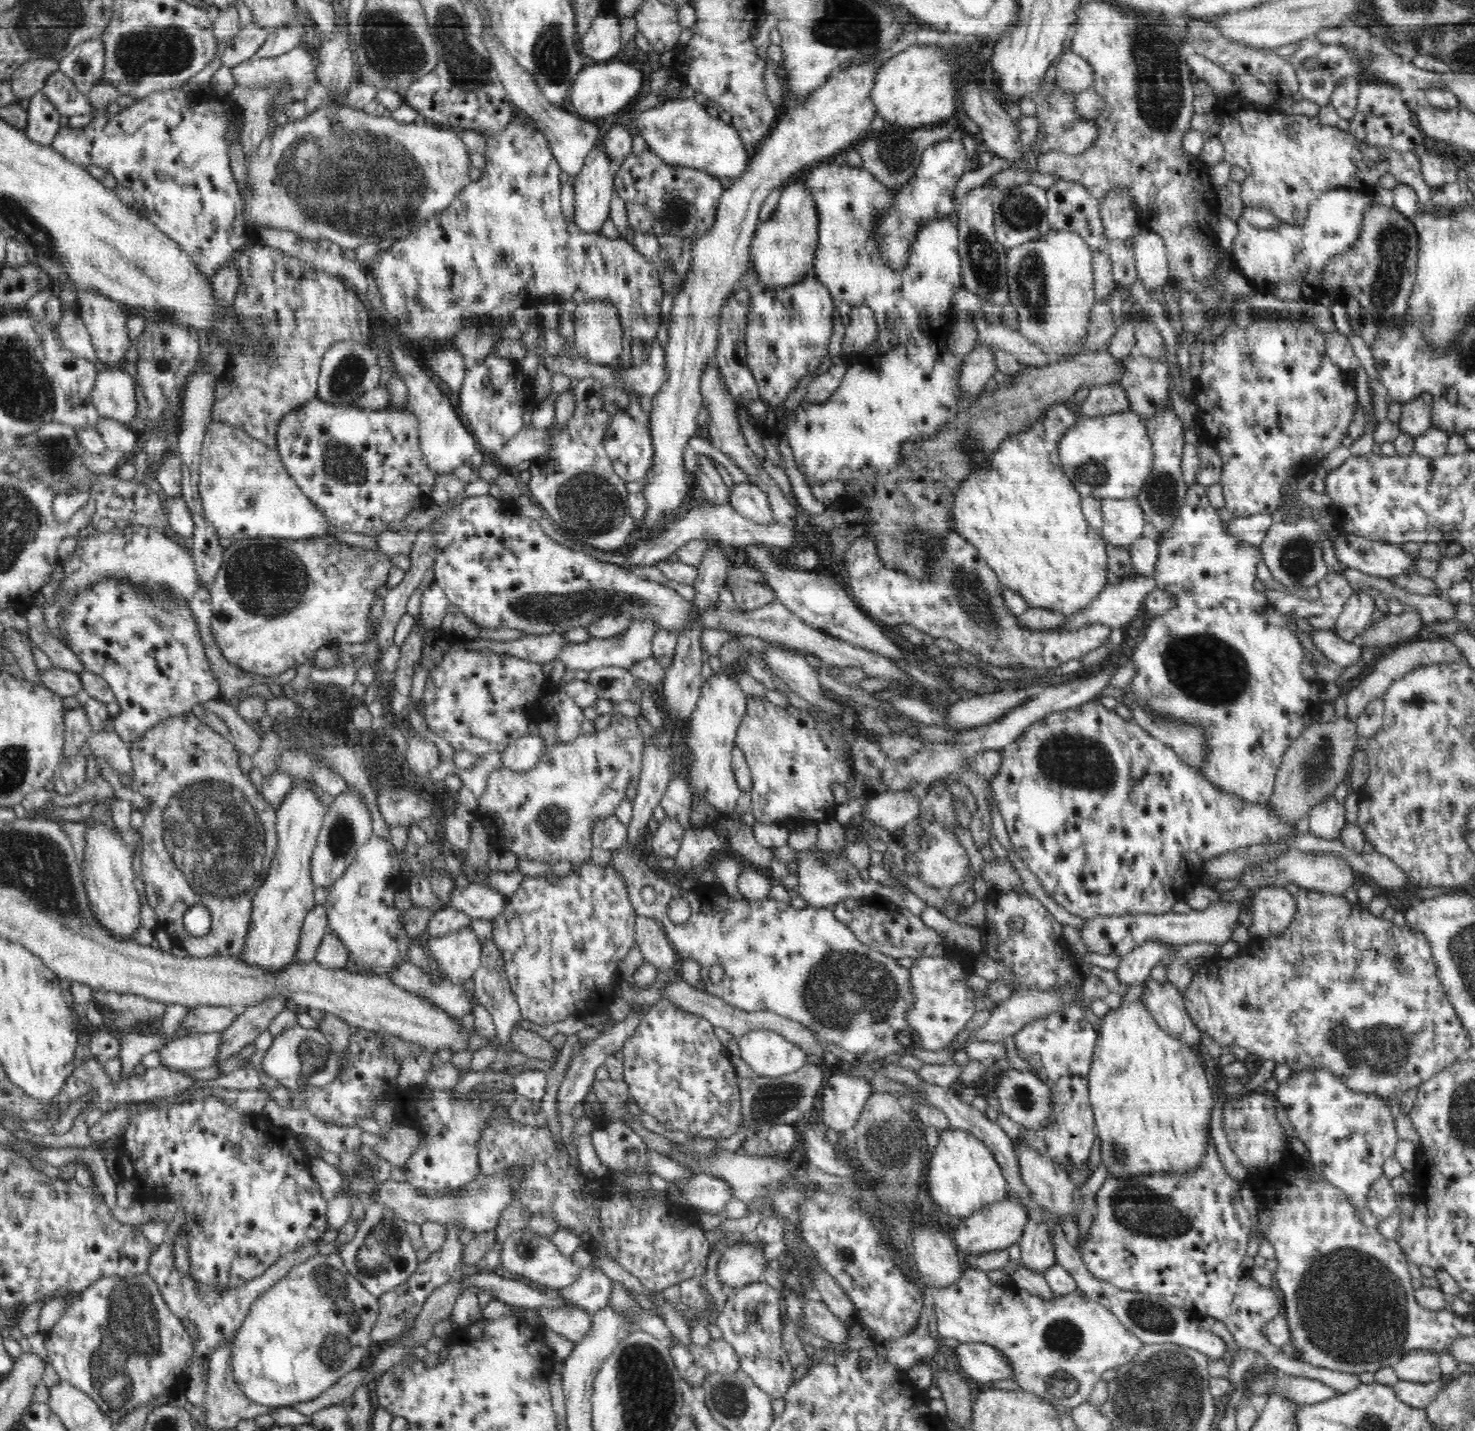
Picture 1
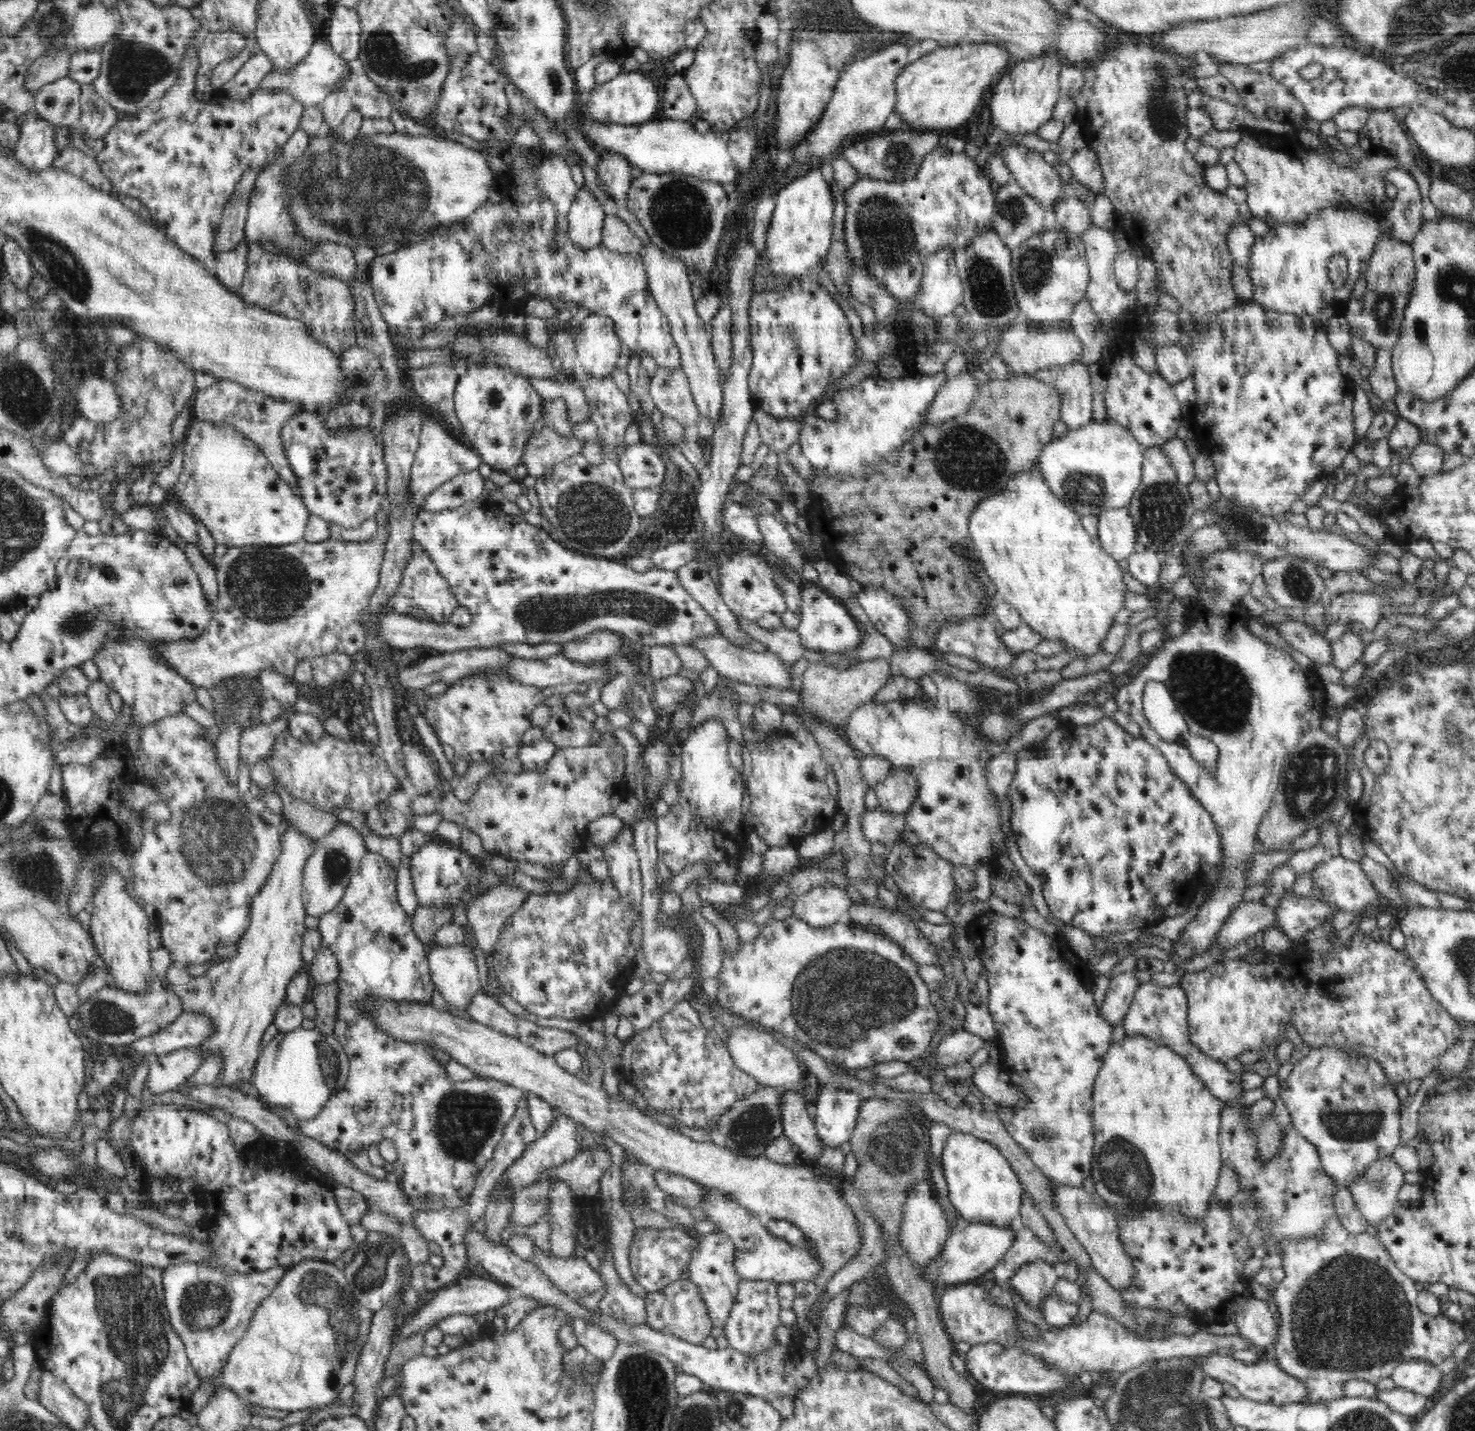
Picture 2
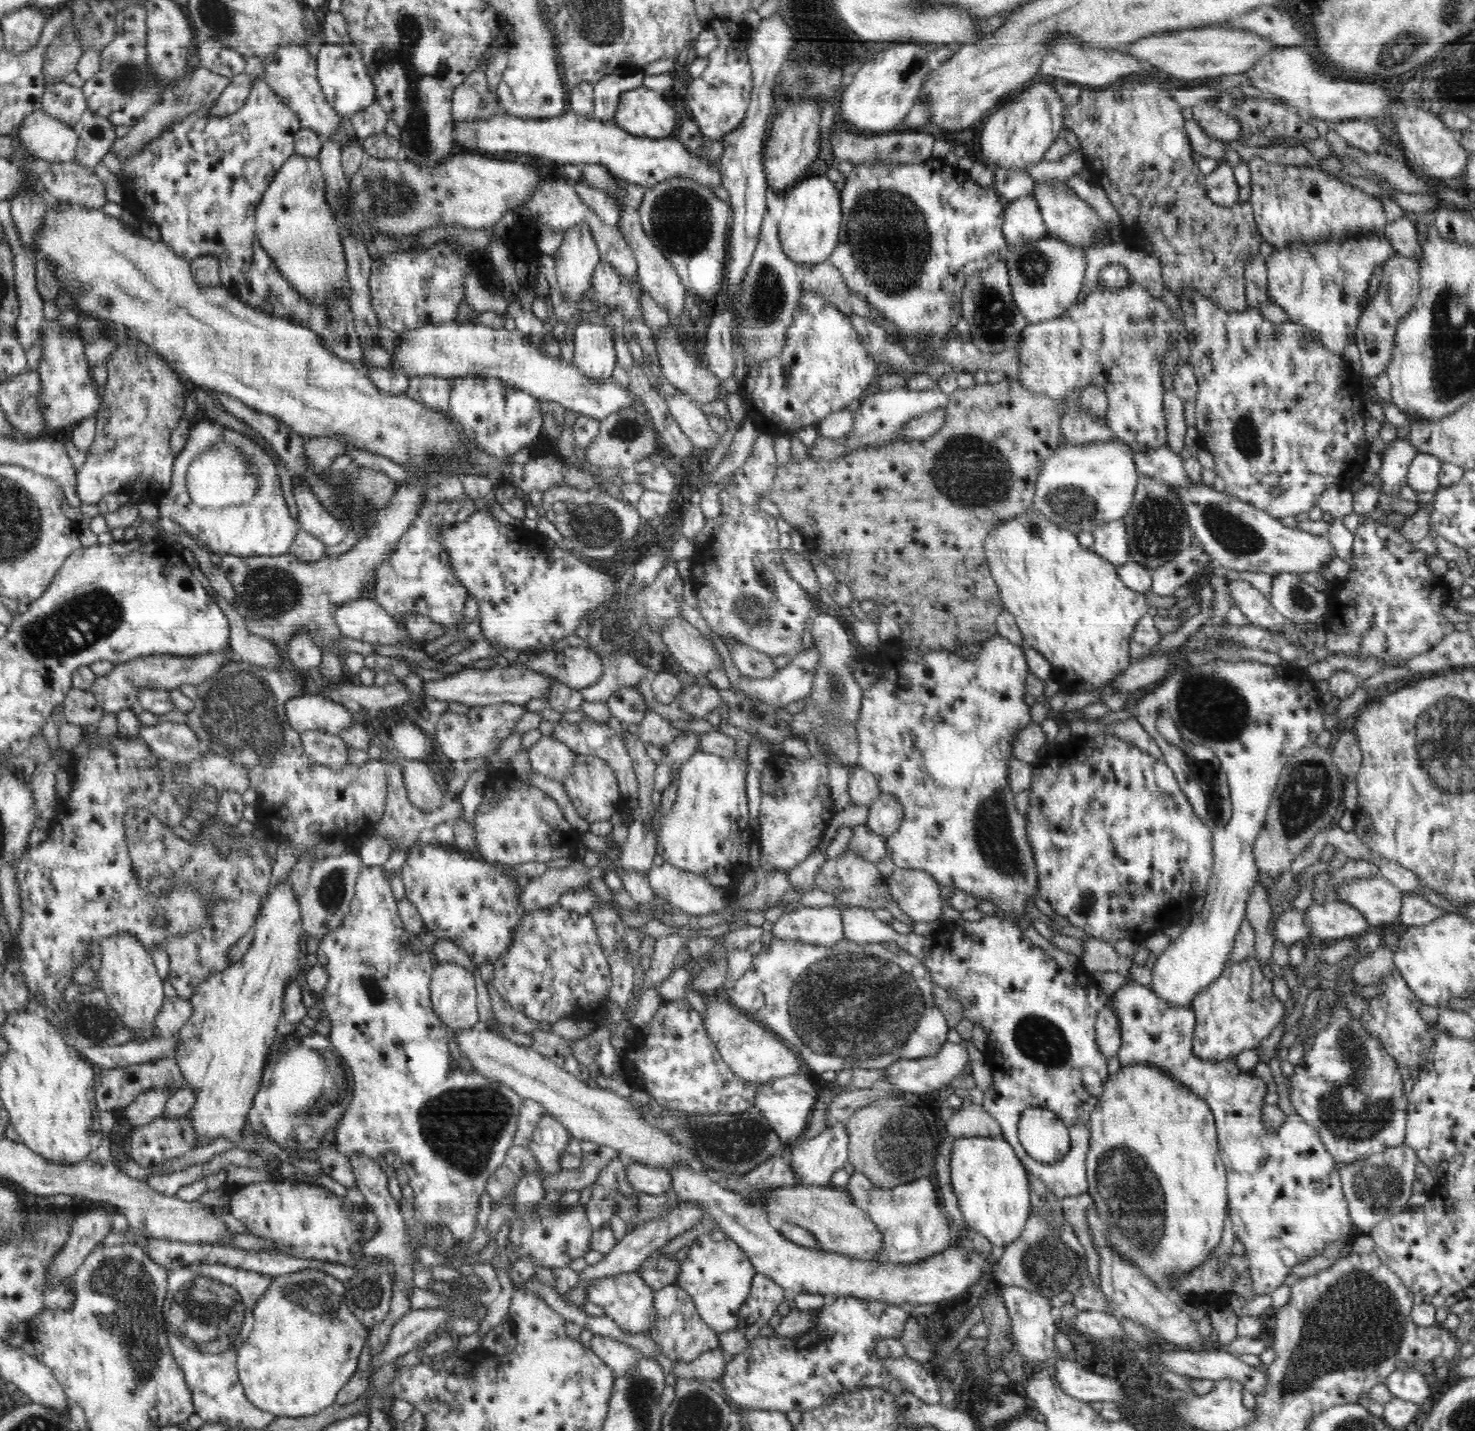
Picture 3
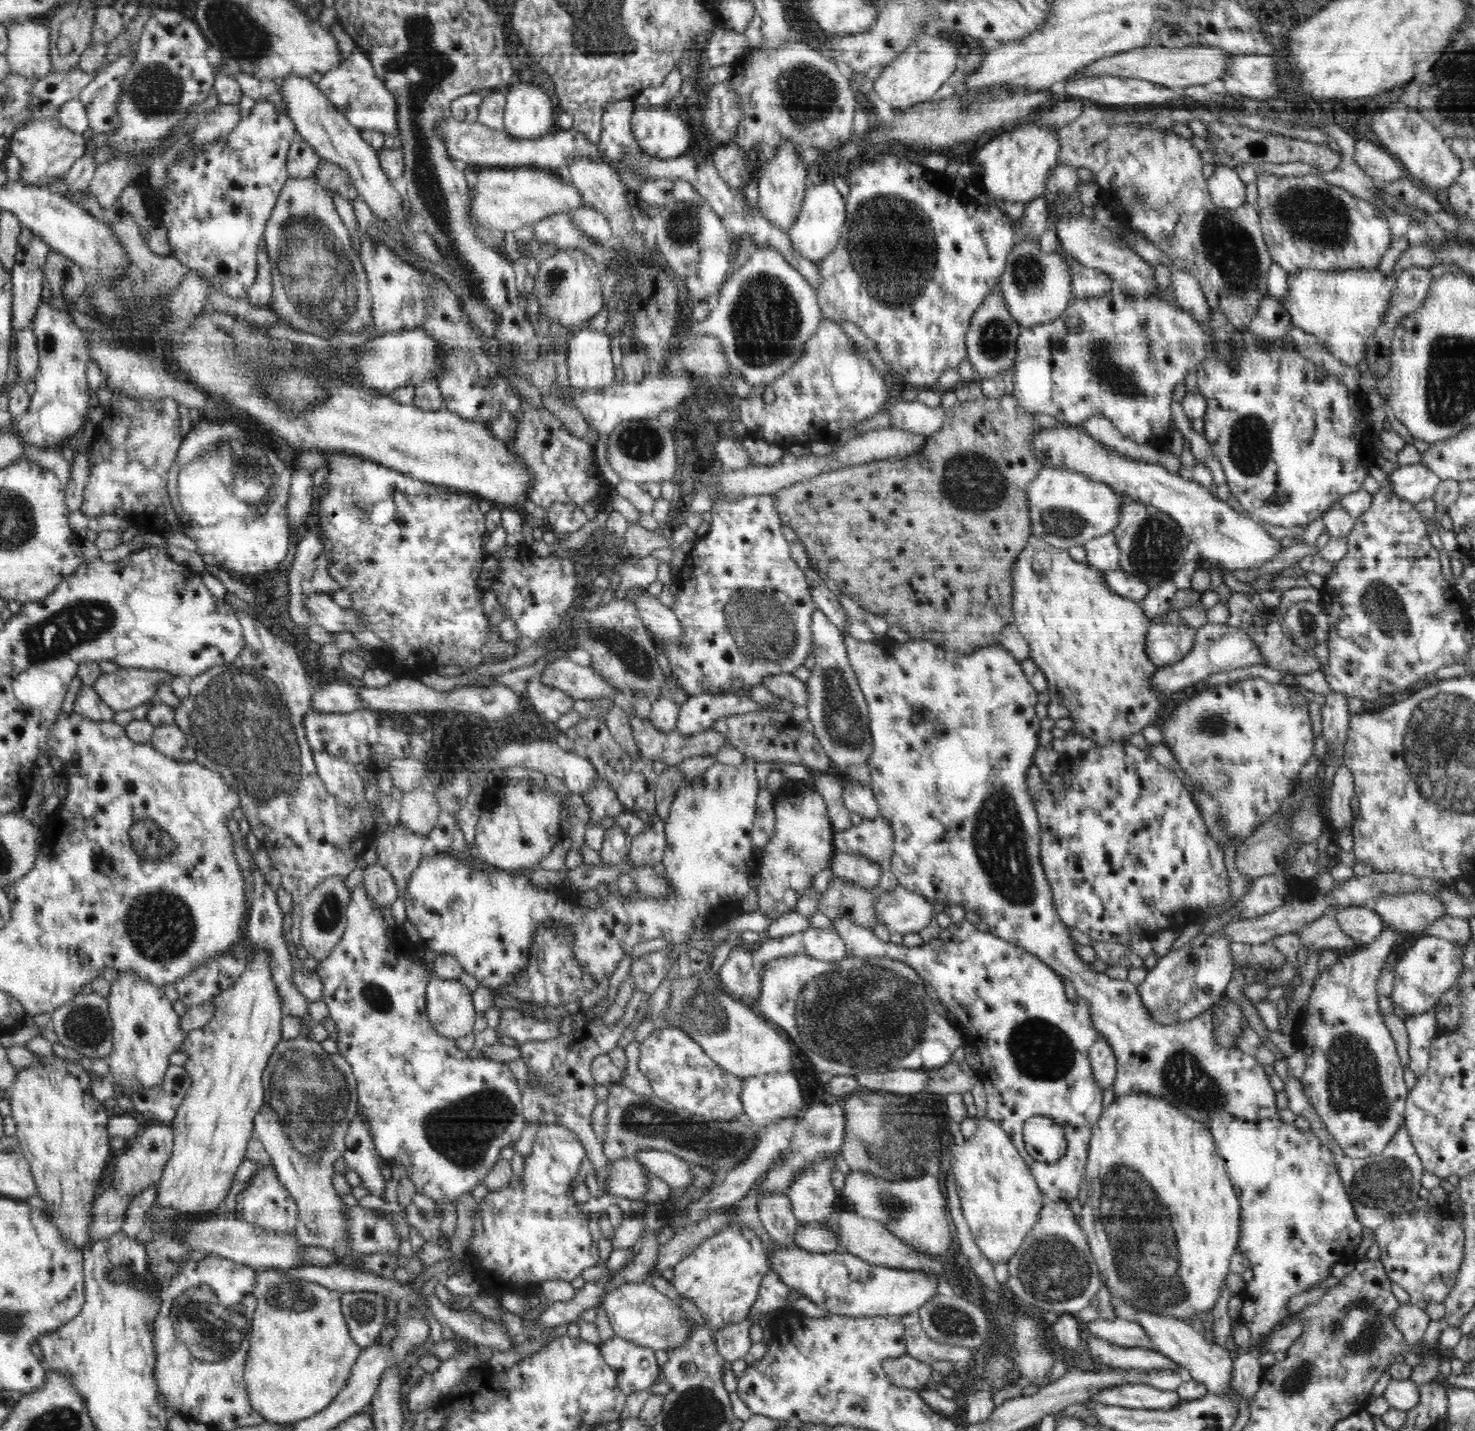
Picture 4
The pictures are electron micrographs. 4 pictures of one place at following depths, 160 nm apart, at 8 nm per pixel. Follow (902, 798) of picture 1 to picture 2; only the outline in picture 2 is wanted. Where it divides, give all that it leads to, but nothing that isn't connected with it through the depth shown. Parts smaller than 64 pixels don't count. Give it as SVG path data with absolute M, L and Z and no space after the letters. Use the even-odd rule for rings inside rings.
M880 807L864 809L860 815L860 824L866 840L885 845L893 843L904 832L905 815L888 813Z

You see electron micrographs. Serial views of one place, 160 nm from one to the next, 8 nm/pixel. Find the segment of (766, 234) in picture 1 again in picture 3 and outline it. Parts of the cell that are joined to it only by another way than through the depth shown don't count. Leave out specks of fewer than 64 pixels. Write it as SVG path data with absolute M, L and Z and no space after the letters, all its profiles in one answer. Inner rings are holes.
M826 175L806 176L794 185L794 188L783 197L782 201L784 216L782 216L777 227L783 253L799 267L802 265L818 265L824 262L833 253L839 241L842 222L841 192L836 190L836 186Z

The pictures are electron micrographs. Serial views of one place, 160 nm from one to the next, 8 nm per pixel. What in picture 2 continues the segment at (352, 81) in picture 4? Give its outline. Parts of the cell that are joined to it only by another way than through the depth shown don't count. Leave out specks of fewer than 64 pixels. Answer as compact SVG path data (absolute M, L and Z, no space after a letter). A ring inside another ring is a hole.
M318 37L310 47L309 53L289 71L284 69L272 69L262 80L259 86L270 90L282 89L290 96L299 100L304 106L315 106L320 108L326 95L338 87L344 87L343 81L348 78L350 67L353 63L344 60L336 54L326 37Z

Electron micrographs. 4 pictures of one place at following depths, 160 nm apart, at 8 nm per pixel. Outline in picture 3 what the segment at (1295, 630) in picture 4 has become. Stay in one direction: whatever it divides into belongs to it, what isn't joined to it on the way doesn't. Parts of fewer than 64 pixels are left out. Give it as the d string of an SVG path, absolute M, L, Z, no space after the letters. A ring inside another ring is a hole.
M1275 573L1269 602L1294 624L1321 624L1327 614L1329 597L1302 579L1300 573Z

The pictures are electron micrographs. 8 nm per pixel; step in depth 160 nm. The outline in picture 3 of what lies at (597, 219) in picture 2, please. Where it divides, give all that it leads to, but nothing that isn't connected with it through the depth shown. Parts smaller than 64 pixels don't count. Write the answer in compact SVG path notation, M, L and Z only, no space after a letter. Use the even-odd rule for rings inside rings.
M578 223L569 228L554 258L562 295L574 301L585 300L585 292L592 286L594 268L600 261L590 227Z

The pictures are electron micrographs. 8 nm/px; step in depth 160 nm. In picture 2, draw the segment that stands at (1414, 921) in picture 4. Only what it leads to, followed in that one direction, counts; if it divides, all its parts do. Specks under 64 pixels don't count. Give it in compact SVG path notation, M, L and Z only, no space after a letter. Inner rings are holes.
M1342 855L1329 857L1324 859L1318 866L1311 872L1312 893L1311 898L1320 902L1337 906L1343 910L1357 912L1356 917L1363 916L1364 910L1371 904L1374 904L1382 896L1374 889L1374 884L1366 876L1362 867L1350 859L1344 858Z

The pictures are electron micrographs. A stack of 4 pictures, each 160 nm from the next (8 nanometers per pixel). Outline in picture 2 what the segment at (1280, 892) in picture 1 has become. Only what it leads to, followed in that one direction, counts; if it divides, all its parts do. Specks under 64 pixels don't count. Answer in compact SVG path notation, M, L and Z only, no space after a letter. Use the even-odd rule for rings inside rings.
M1285 894L1279 905L1274 908L1276 924L1294 942L1315 926L1332 921L1340 909L1337 906L1320 902L1314 898Z

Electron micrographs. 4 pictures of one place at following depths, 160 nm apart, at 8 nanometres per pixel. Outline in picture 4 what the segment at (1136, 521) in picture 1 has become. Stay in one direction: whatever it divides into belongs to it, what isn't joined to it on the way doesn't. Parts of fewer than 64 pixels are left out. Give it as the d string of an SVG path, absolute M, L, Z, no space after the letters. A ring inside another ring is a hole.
M1113 532L1092 538L1084 547L1086 547L1088 565L1101 571L1120 569L1122 551L1118 547L1118 541Z

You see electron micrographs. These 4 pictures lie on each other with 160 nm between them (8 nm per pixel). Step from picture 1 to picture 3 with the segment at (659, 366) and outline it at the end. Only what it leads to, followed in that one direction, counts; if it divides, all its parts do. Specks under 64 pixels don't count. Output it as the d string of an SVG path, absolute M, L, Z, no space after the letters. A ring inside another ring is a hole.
M680 389L664 398L664 404L668 405L672 417L685 432L684 436L693 442L693 446L713 450L721 435L711 429L707 415L700 409L701 404L694 401L690 393Z

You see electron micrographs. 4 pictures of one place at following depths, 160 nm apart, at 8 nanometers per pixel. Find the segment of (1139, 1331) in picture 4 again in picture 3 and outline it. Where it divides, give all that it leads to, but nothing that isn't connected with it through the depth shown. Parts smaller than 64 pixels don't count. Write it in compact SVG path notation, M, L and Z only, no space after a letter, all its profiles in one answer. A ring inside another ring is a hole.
M1078 1311L1075 1319L1069 1322L1068 1328L1079 1330L1084 1335L1099 1340L1125 1338L1118 1317L1107 1312Z

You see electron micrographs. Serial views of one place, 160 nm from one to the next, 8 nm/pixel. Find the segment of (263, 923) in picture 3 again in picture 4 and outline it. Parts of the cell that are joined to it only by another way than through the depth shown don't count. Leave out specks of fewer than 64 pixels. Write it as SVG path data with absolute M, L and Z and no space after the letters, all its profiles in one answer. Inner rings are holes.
M254 946L253 951L247 956L246 968L242 971L242 974L238 977L238 980L234 982L231 987L226 987L226 990L222 990L220 994L214 995L211 998L214 1002L214 1014L212 1018L208 1020L204 1027L194 1030L189 1030L179 1046L179 1052L184 1052L188 1055L188 1059L183 1067L186 1072L190 1074L192 1079L192 1086L186 1092L186 1097L182 1102L181 1106L178 1106L178 1112L172 1122L174 1130L174 1143L173 1143L173 1154L168 1158L168 1164L164 1168L164 1174L162 1174L161 1179L157 1182L159 1185L158 1196L156 1196L156 1205L160 1207L172 1207L178 1217L185 1222L190 1222L190 1220L201 1220L201 1219L191 1219L192 1217L200 1218L218 1208L222 1202L225 1202L226 1195L232 1186L232 1180L238 1167L245 1160L245 1155L247 1151L248 1142L252 1137L252 1131L254 1130L254 1120L256 1114L260 1112L260 1108L264 1105L265 1100L265 1088L262 1084L262 1078L265 1076L266 1066L269 1065L270 1057L273 1056L274 1049L277 1048L278 1042L284 1040L280 1034L280 1029L282 1026L282 1015L285 1013L283 1010L283 1004L281 1001L281 996L279 995L278 987L274 982L274 977L272 977L272 971L270 971L270 959L268 959L268 953L262 949L262 947Z

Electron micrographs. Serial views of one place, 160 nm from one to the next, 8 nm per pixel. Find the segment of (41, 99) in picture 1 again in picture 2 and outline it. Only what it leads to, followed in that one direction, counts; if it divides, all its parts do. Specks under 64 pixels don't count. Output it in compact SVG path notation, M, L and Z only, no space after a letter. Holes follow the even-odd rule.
M36 111L20 121L18 145L13 149L17 162L33 172L50 168L58 155L55 128Z

